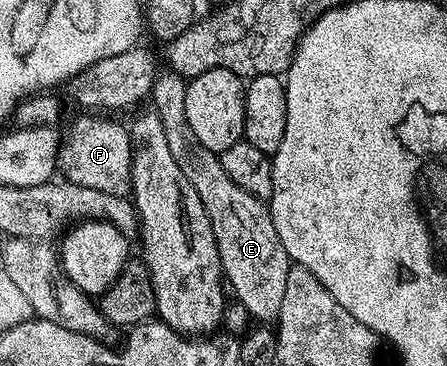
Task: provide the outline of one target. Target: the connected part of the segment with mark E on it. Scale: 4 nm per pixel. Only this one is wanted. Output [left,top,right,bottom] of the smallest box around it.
[149,71,292,322]

